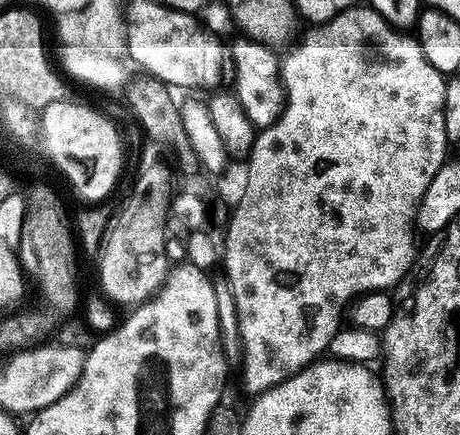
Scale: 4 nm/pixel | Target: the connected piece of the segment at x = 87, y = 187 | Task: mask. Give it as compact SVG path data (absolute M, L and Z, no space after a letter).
M63 100L48 104L40 110L40 146L54 157L55 171L62 174L71 188L86 204L98 204L114 190L122 174L123 135L119 127L107 118L101 109L81 106L78 102Z

